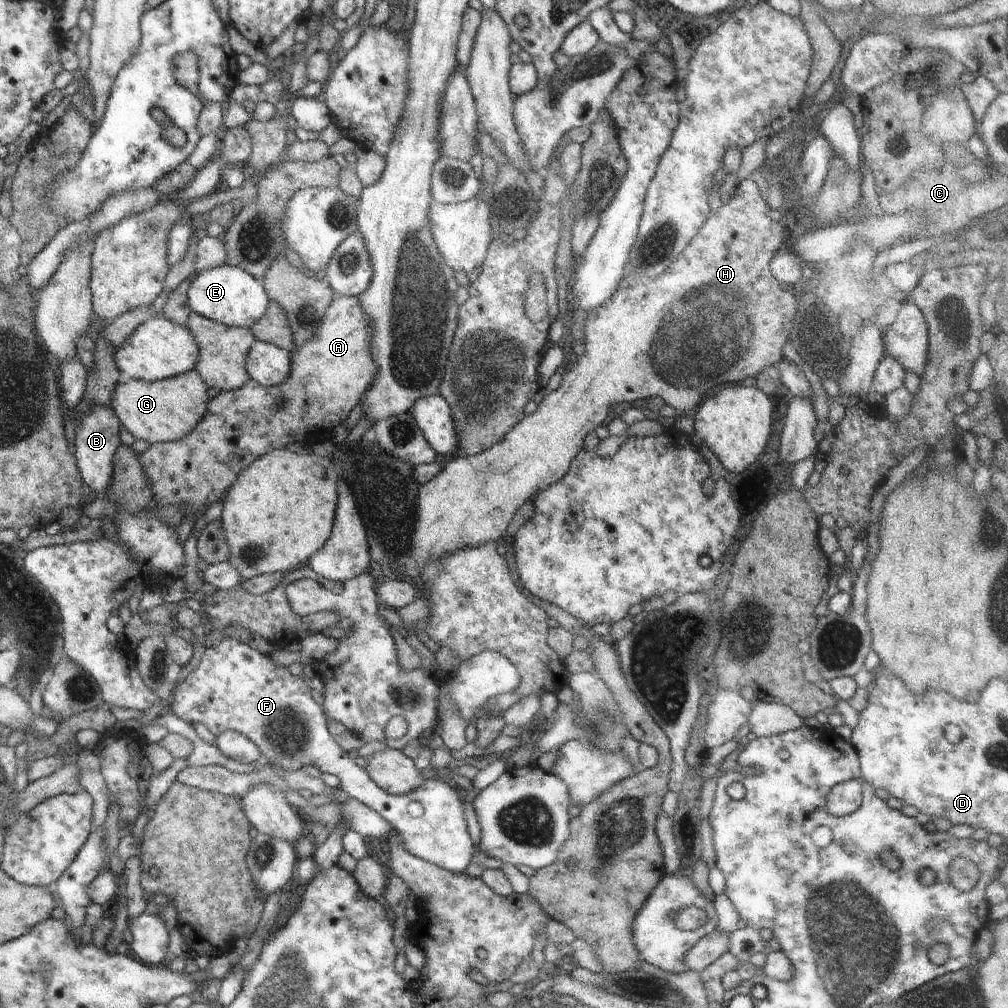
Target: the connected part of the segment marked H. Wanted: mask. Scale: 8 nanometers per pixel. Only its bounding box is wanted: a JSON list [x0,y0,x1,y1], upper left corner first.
[390,178,798,581]

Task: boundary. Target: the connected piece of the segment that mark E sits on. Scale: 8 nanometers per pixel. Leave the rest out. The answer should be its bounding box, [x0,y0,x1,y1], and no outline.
[186,263,270,328]

